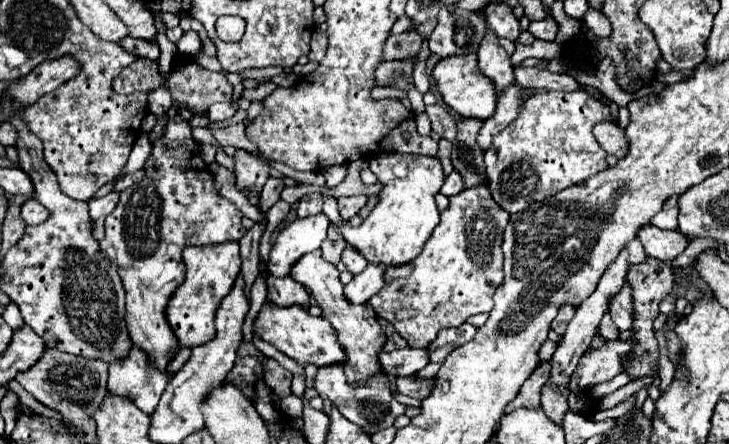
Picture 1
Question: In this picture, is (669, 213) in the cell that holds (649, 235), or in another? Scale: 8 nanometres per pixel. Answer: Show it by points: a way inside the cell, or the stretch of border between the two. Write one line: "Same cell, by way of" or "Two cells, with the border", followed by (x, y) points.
Two cells, with the border (649, 224), (652, 226), (656, 226), (656, 228), (661, 228), (664, 230), (679, 229)

